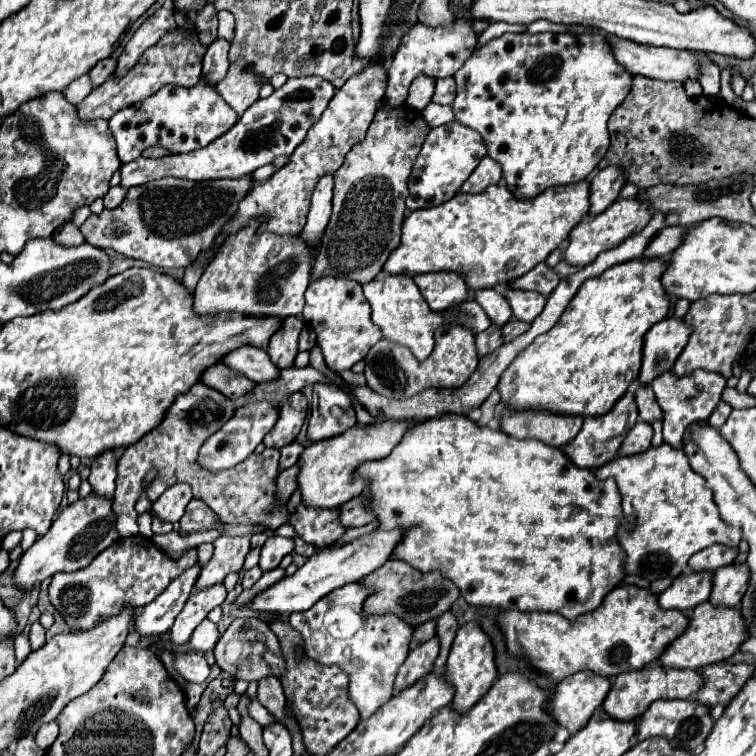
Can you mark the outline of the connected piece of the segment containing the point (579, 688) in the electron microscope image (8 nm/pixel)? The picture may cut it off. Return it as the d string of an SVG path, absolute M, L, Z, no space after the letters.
M576 672L562 680L548 704L556 722L570 730L570 734L584 728L596 708L602 706L612 682L594 672Z

